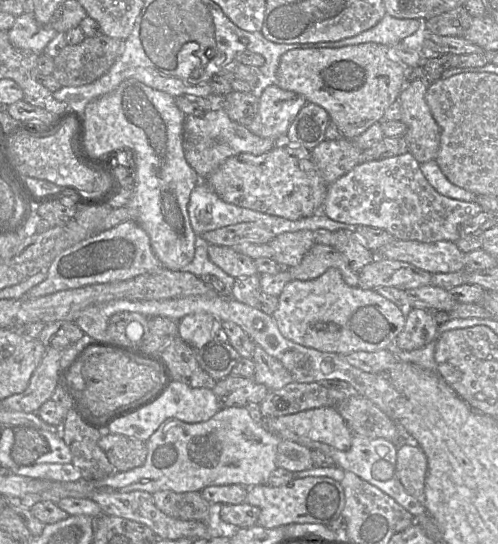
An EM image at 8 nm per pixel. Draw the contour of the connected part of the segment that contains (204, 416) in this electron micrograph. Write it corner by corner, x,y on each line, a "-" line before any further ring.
170,380
157,398
128,415
116,419
110,425
108,432
147,442
151,435
168,418
177,418
186,423
205,422
211,419
221,408
212,389
195,388
183,382

